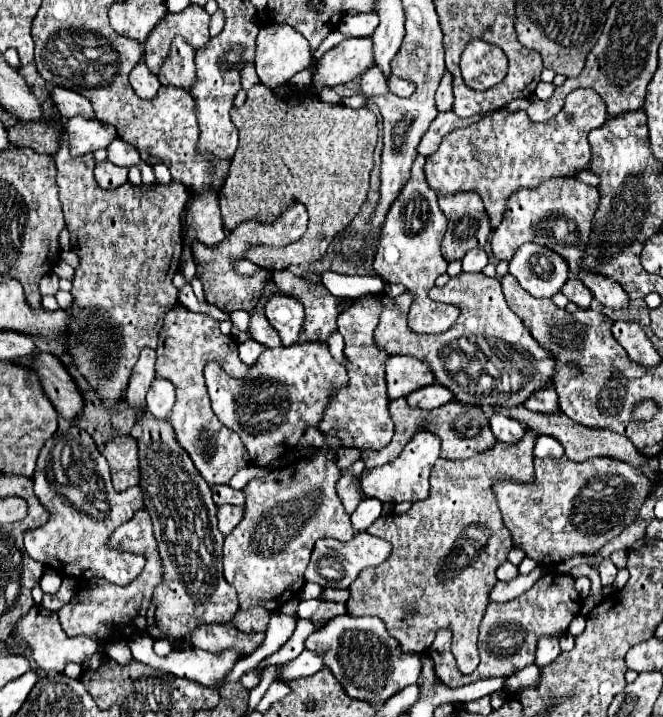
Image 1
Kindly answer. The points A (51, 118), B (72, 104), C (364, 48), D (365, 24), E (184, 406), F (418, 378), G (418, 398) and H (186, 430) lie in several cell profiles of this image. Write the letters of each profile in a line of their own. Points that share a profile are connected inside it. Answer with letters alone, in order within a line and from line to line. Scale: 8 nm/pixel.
A
B
C
D
E H
F
G

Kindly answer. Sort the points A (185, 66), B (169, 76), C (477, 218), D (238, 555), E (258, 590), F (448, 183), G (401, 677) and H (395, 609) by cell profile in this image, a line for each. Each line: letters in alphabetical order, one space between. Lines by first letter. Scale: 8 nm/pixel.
A B
C
D E
F
G
H

